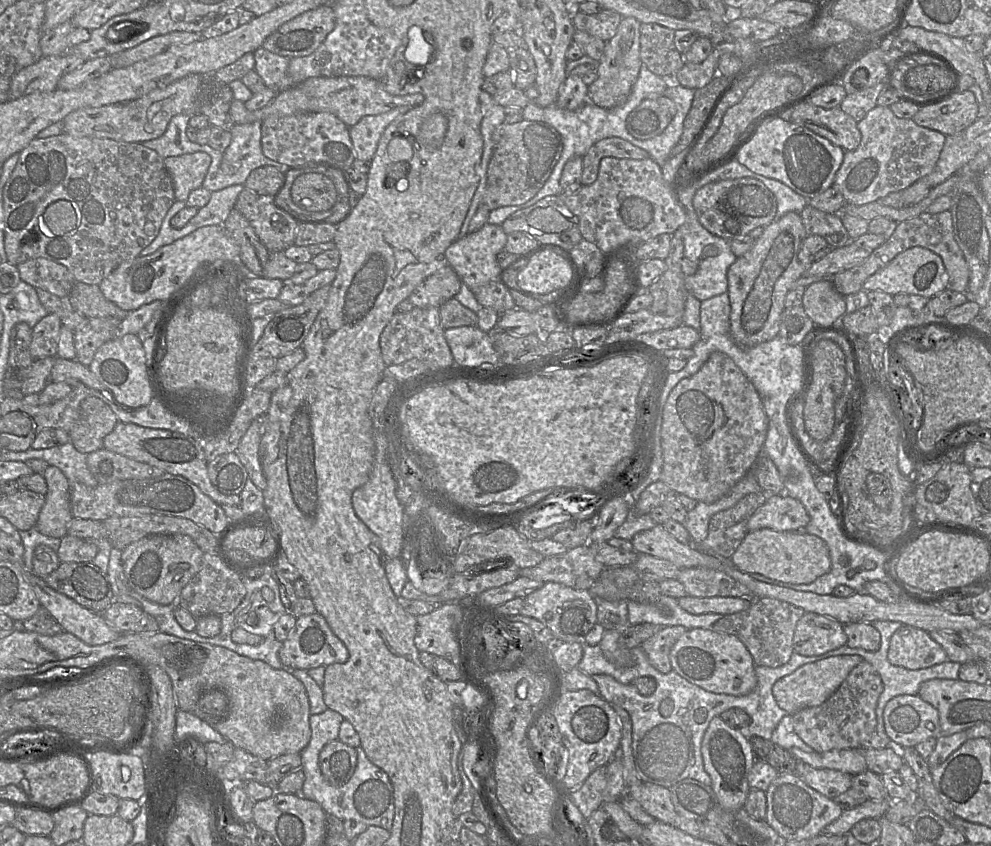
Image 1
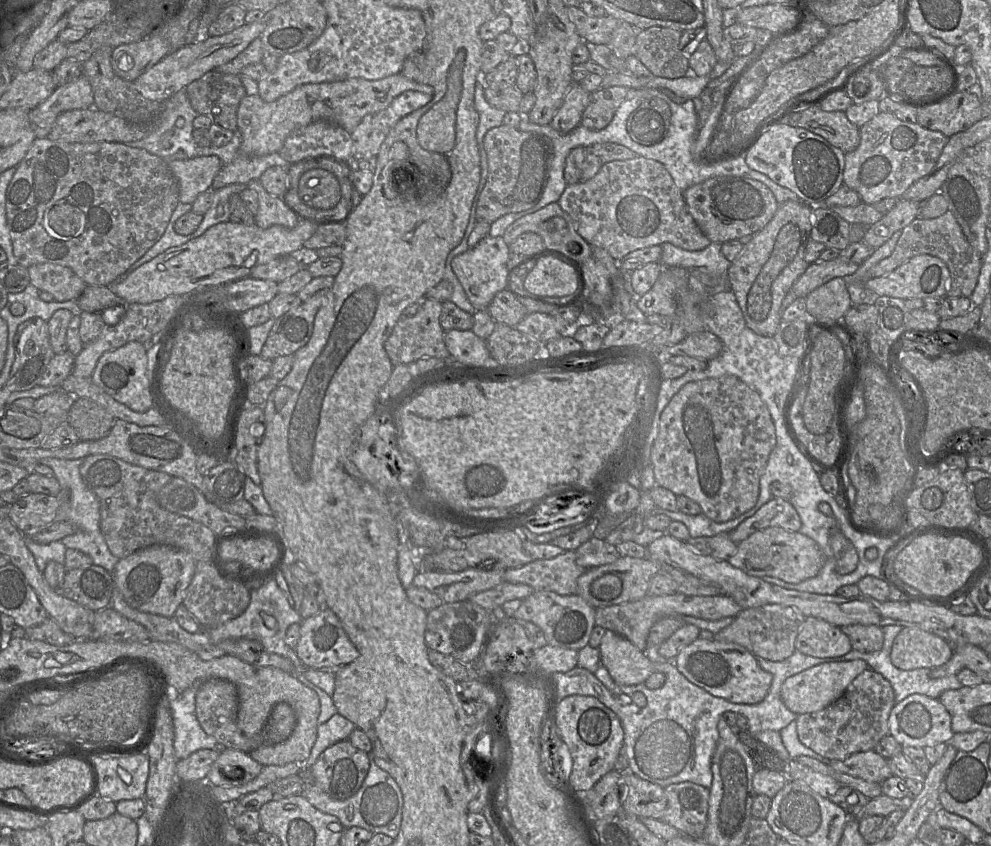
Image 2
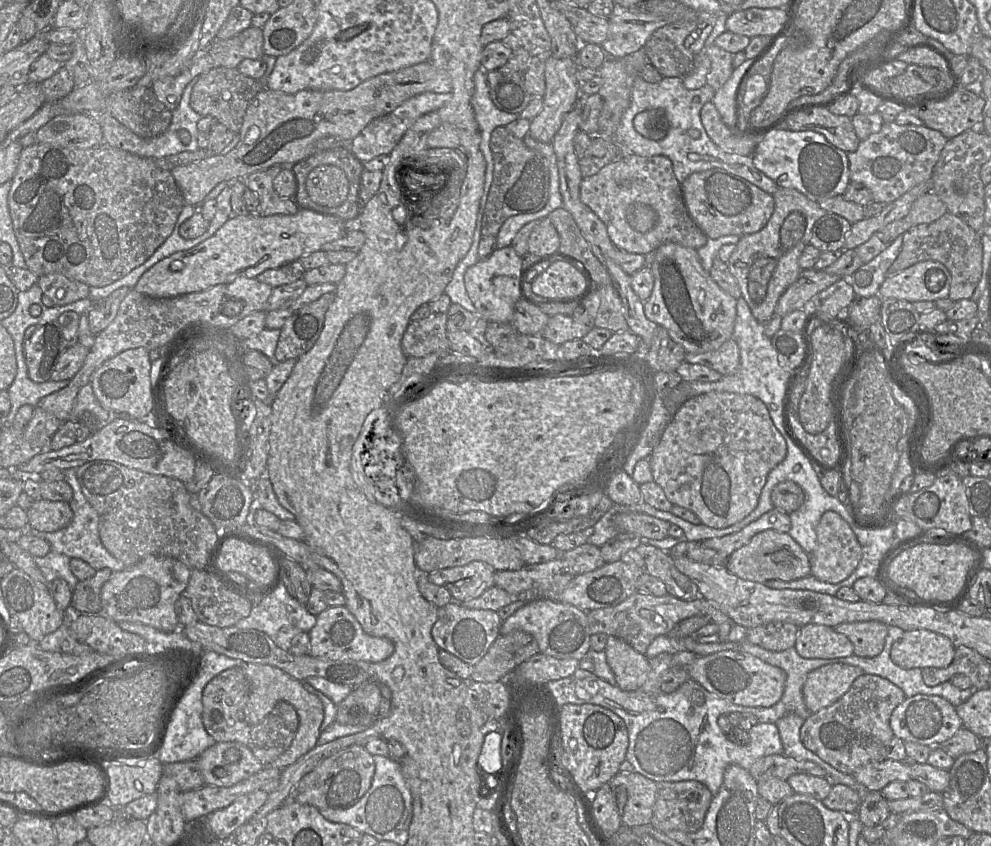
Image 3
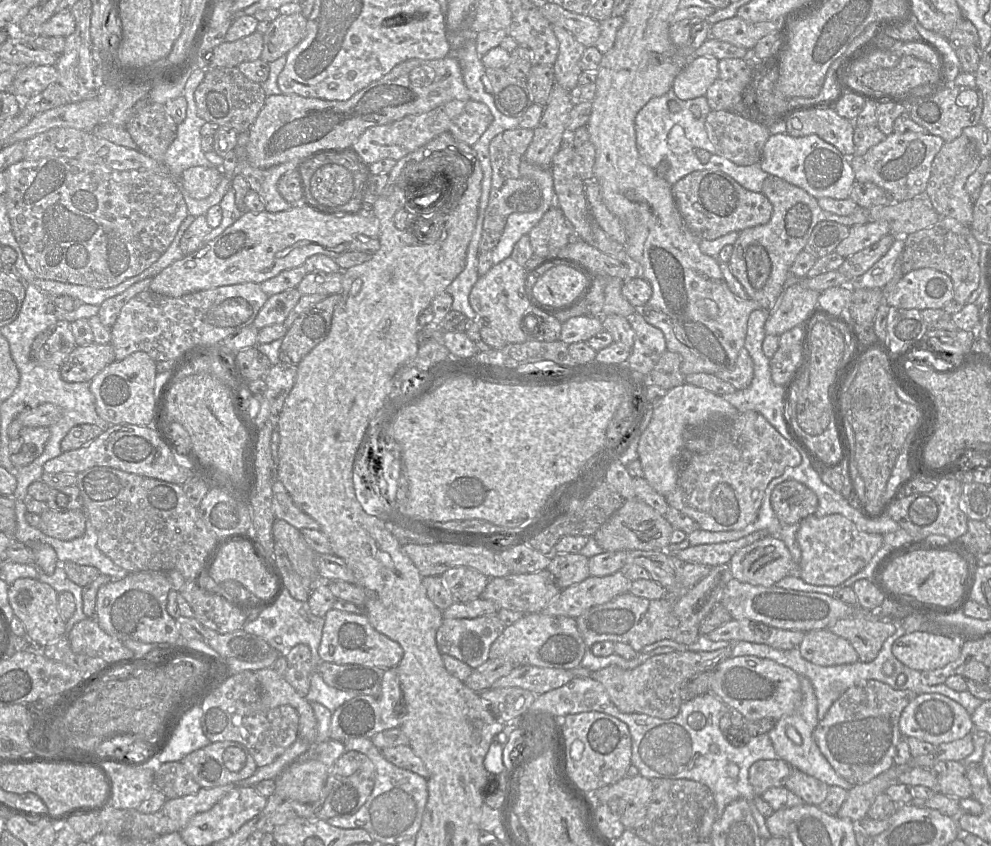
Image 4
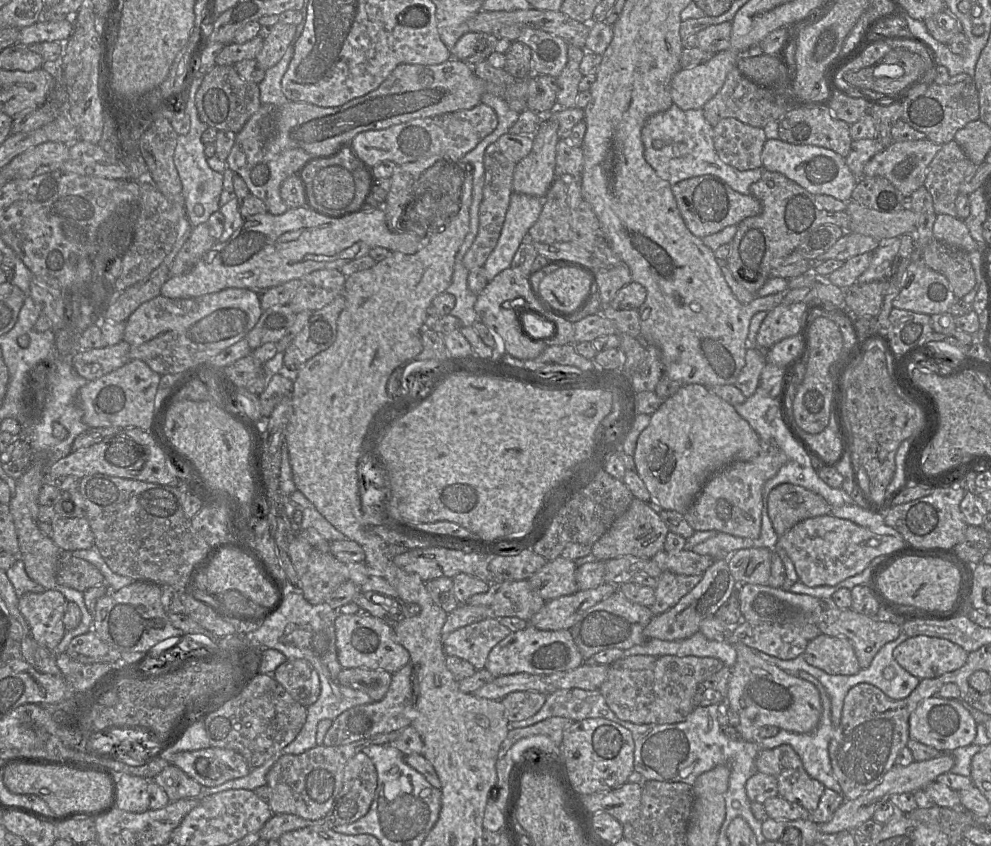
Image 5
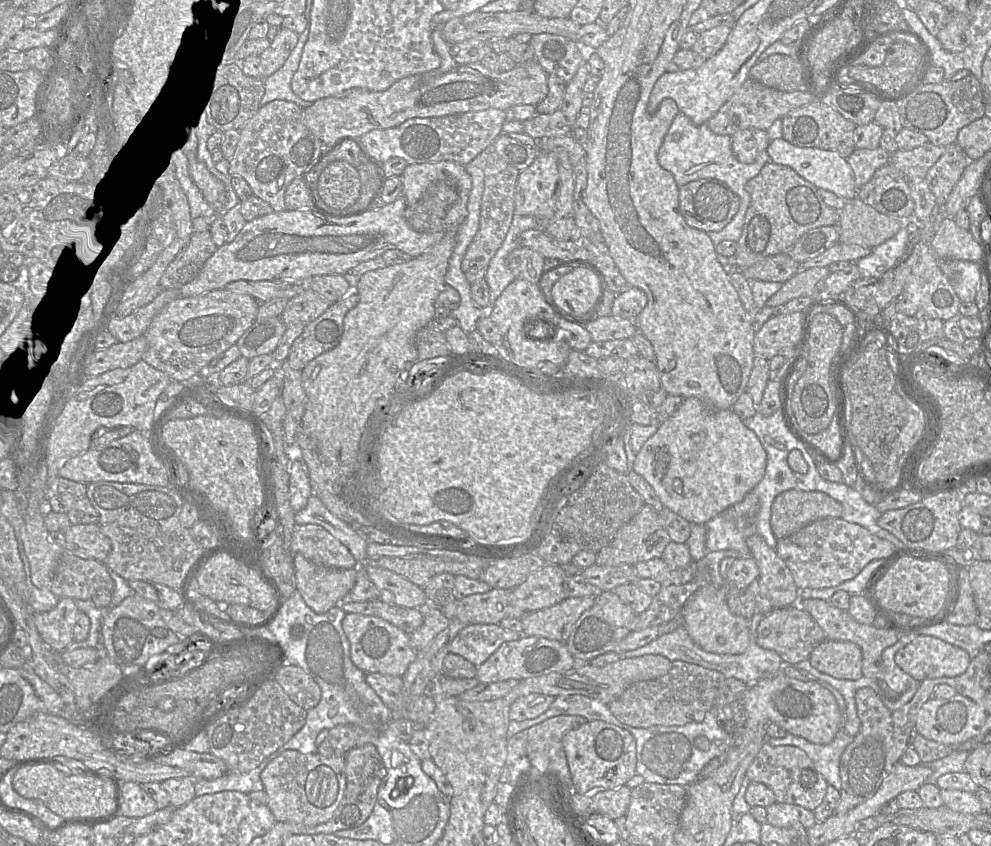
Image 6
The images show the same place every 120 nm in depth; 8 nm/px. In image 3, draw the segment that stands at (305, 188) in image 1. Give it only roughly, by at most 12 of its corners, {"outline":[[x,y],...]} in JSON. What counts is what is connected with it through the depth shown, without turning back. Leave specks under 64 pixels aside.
{"outline":[[333,165],[312,169],[305,187],[314,203],[342,205],[346,173]]}

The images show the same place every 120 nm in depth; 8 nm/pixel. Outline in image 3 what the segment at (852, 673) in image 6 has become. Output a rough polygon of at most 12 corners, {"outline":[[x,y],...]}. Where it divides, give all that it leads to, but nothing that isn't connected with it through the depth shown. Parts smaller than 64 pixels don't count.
{"outline":[[807,624],[795,649],[803,658],[854,654],[852,642],[833,627]]}

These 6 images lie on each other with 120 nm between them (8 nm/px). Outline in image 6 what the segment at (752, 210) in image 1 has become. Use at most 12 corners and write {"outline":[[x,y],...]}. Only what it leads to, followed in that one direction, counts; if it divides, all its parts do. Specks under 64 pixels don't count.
{"outline":[[701,179],[679,187],[690,227],[717,232],[740,199],[726,183]]}

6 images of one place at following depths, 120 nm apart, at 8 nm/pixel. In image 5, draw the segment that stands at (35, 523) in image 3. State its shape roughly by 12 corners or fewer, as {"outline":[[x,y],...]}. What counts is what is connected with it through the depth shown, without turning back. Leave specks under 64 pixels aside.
{"outline":[[57,517],[51,540],[62,551],[90,549],[85,517]]}

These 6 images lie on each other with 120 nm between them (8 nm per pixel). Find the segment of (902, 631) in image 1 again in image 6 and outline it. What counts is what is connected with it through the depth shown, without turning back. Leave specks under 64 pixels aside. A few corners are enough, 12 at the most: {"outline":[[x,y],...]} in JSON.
{"outline":[[917,635],[895,654],[917,682],[964,673],[964,649]]}

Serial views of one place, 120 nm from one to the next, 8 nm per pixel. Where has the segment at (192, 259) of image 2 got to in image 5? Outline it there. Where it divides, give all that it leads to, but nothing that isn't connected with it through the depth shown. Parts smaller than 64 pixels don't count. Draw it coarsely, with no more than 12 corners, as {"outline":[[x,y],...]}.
{"outline":[[383,206],[244,219],[160,295],[258,292],[374,247],[415,254]]}

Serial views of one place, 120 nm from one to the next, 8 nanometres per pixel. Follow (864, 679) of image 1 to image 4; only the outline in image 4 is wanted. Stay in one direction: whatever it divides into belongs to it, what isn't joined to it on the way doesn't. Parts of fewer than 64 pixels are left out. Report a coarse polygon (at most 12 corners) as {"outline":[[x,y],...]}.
{"outline":[[857,681],[813,738],[853,786],[894,765],[917,695]]}

